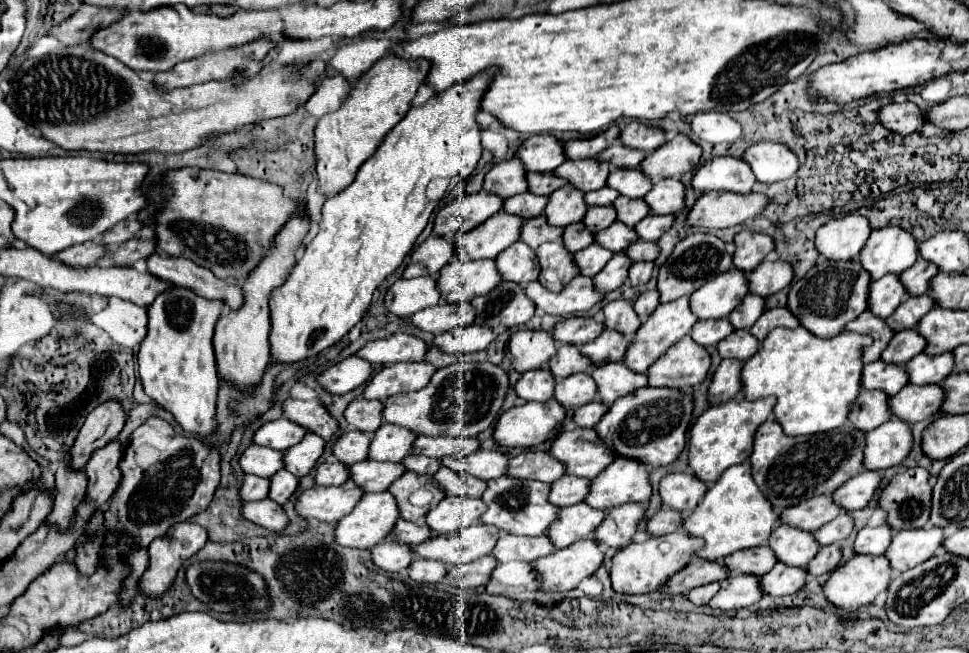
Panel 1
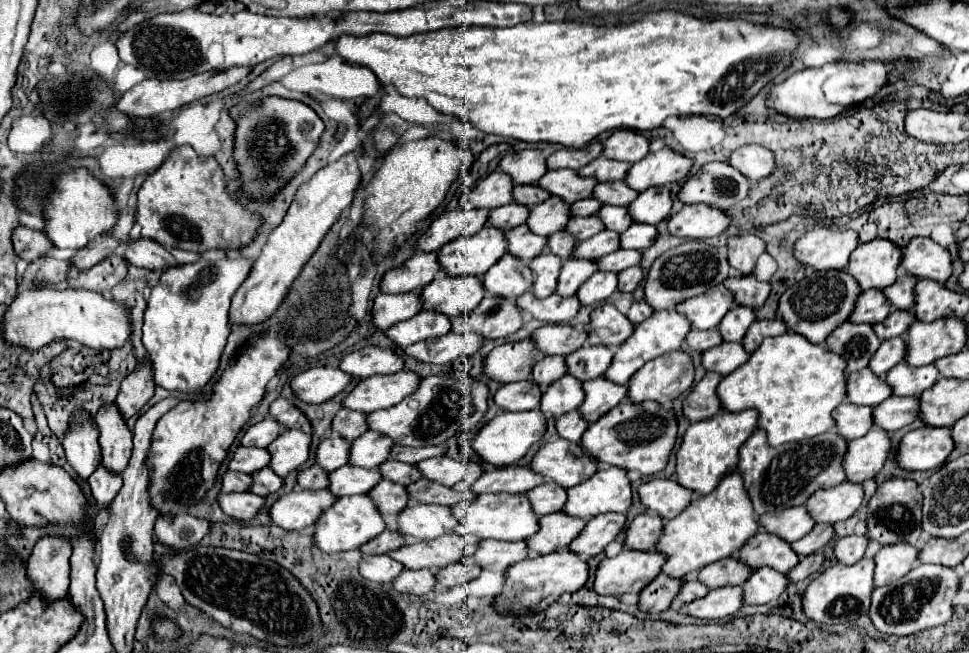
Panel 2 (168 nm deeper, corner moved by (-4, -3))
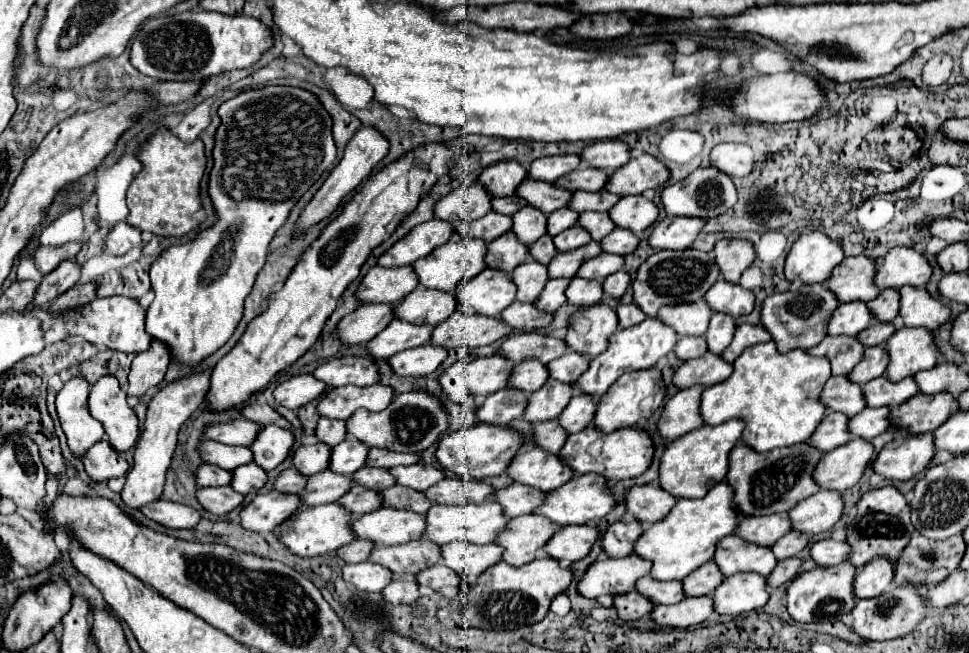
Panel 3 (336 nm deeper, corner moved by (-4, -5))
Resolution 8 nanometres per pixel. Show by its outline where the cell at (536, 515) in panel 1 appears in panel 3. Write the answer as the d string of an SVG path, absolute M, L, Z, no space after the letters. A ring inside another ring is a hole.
M486 501L482 505L432 505L424 517L426 517L424 537L436 545L444 545L450 541L468 541L476 545L492 543L494 537L508 523L508 517L502 515L502 509L496 501Z

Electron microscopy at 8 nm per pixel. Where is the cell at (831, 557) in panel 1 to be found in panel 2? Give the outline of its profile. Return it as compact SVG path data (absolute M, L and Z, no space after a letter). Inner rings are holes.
M816 551L808 557L802 557L800 563L788 573L788 577L790 577L790 581L802 581L802 579L818 573L822 569L822 565L824 565L824 553Z

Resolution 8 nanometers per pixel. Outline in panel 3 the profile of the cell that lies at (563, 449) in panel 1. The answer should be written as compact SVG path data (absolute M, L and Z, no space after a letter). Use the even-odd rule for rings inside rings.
M531 442L524 443L508 465L506 473L512 481L540 491L552 491L572 479L572 469L566 467L558 455L552 455L534 444L531 448Z

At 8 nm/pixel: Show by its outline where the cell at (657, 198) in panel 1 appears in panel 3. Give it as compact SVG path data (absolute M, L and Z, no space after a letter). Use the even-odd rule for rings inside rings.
M642 195L620 197L620 203L616 203L616 207L608 211L608 215L616 223L616 227L628 229L632 233L642 233L656 221L658 207Z

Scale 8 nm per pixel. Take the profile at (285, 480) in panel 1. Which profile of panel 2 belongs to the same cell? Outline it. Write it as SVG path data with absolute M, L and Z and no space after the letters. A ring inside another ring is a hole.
M262 469L258 473L252 475L254 479L254 485L252 485L252 493L260 495L260 497L268 497L272 493L276 493L282 485L284 485L284 479L276 473L272 473L272 469Z

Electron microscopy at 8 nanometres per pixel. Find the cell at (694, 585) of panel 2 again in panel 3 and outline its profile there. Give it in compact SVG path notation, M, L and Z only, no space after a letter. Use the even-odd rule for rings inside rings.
M646 575L646 577L640 577L634 589L656 605L674 605L684 599L680 581L654 581L652 577Z

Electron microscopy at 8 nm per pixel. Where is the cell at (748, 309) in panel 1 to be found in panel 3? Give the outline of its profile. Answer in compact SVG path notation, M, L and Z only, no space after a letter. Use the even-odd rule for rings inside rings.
M714 313L708 325L708 331L706 331L708 351L714 355L720 355L730 345L734 337L734 329L736 329L736 321L730 315Z

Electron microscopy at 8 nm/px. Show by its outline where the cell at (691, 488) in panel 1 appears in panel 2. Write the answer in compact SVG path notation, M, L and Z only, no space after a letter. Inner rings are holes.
M650 479L648 483L640 485L638 493L642 503L648 509L660 513L666 521L678 517L694 497L692 489L684 489L678 481L672 479Z

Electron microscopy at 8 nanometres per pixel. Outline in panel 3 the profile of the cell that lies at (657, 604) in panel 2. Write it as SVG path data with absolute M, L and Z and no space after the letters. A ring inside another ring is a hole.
M630 591L624 595L614 595L614 609L622 621L636 621L636 619L648 615L652 611L652 607L654 605L648 599L644 599L642 595L638 595L636 591Z

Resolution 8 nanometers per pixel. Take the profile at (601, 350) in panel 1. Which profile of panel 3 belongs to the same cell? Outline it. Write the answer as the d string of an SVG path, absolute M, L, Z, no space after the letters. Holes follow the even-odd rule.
M568 351L564 357L558 357L548 363L548 371L552 379L558 379L562 383L574 383L588 369L588 363L590 361L584 355Z

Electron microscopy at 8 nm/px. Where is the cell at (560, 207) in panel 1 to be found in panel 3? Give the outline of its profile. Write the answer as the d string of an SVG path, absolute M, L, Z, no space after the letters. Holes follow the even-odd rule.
M526 205L516 211L516 215L512 215L512 231L520 243L532 245L546 233L546 215L536 207Z

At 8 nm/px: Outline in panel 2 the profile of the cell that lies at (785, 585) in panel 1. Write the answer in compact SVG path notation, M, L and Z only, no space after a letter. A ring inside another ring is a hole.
M760 567L752 573L752 577L744 583L744 603L746 605L764 605L778 599L790 581L786 575L776 573L776 569Z

